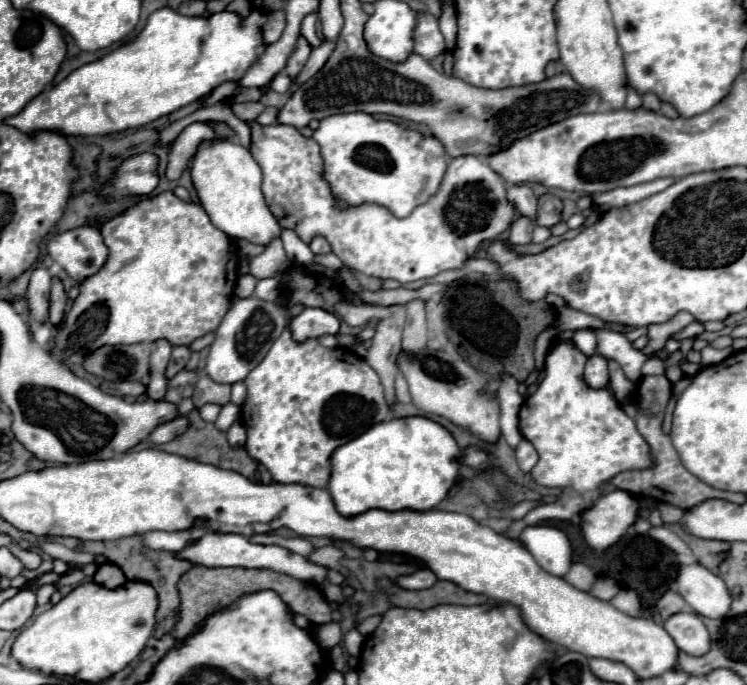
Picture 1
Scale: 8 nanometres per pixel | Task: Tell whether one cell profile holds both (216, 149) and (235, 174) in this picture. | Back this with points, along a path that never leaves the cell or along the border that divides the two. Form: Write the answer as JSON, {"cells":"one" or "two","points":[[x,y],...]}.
{"cells":"one","points":[[228,161]]}

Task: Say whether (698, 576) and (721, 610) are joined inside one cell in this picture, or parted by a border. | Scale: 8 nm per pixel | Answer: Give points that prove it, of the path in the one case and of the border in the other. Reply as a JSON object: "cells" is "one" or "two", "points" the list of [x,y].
{"cells":"one","points":[[718,607]]}

